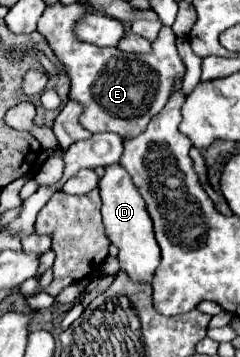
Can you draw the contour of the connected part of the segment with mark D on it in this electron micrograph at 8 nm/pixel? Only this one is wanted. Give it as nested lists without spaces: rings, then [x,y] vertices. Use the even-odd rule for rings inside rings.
[[[112,164],[104,168],[104,176],[100,180],[100,196],[102,196],[102,218],[106,226],[106,234],[110,236],[110,242],[118,246],[118,258],[120,258],[120,268],[136,282],[136,280],[146,280],[152,282],[152,274],[160,264],[160,248],[154,238],[154,226],[152,218],[146,210],[146,202],[136,190],[130,174],[120,166]]]

